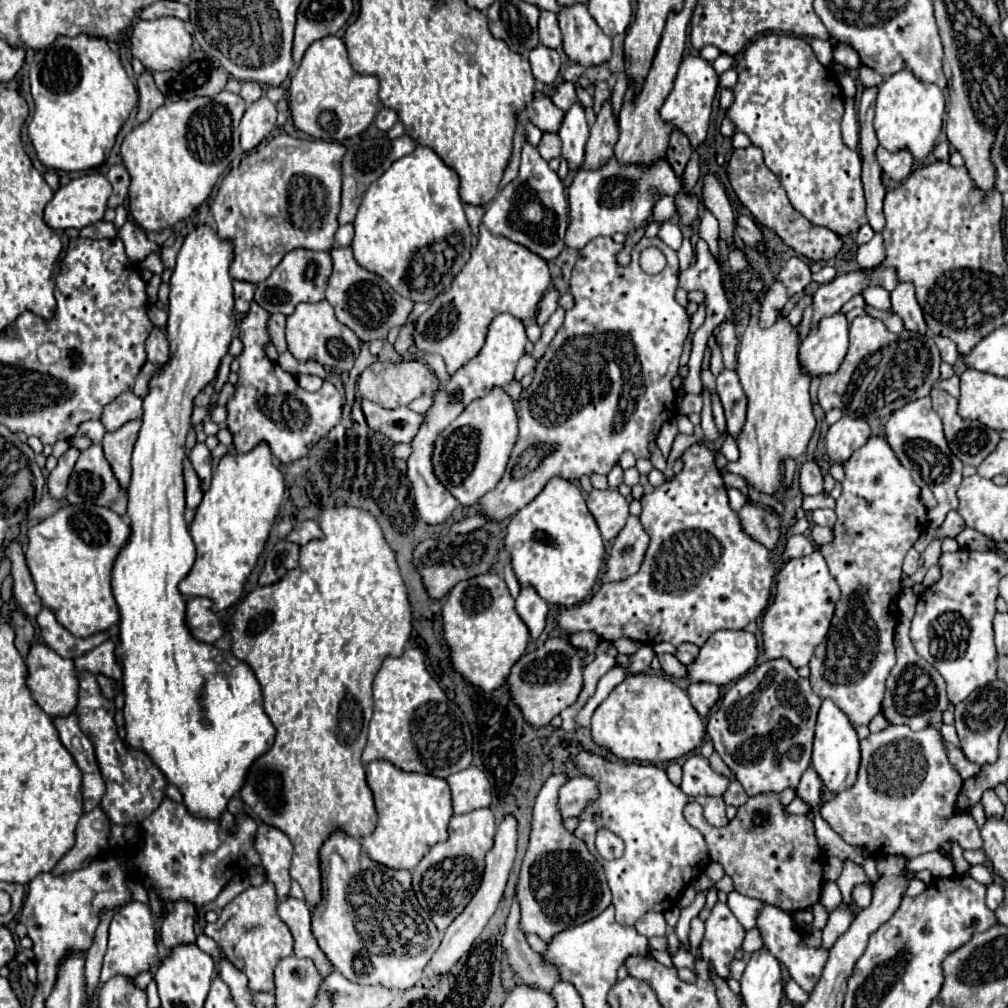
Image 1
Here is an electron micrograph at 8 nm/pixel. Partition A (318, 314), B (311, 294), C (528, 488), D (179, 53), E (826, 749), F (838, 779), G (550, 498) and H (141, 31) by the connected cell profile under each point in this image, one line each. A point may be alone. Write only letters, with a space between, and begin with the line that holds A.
A
B
C
D H
E F
G

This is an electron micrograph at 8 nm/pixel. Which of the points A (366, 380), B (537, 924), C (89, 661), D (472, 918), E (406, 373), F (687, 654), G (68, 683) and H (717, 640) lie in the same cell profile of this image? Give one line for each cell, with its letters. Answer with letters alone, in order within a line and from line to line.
A E
B
C
D
F
G
H

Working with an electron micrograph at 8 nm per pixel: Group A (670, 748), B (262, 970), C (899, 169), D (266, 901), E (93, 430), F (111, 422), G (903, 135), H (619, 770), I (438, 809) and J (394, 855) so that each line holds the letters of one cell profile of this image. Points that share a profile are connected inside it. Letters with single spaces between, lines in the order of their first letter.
A
B D
C
E
F
G
H
I J

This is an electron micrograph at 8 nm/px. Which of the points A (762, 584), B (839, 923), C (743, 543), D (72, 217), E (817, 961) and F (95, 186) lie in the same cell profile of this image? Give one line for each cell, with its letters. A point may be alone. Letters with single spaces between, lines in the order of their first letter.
A C
B
D F
E

